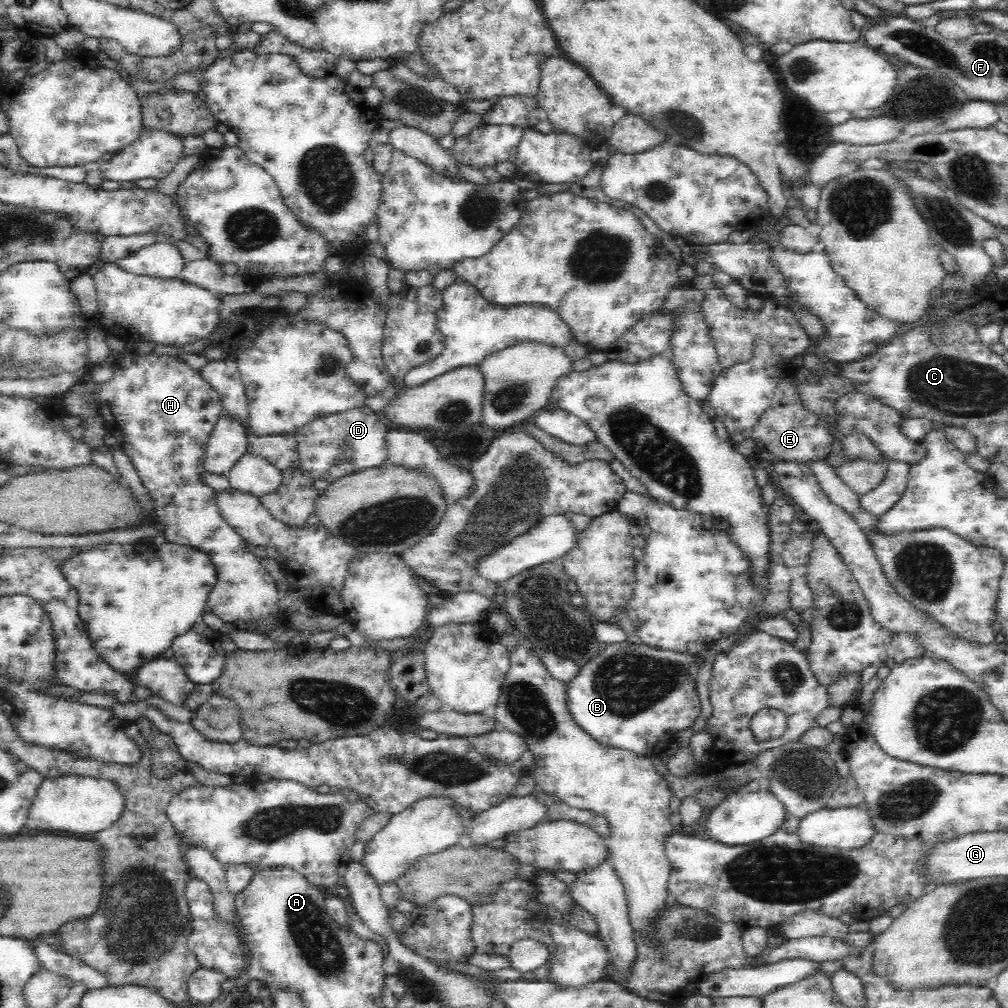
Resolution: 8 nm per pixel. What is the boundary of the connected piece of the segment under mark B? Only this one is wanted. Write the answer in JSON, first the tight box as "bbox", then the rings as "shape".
{"bbox":[568,642,700,758],"shape":[[[630,642],[604,648],[602,654],[588,666],[582,666],[580,674],[568,684],[568,709],[572,718],[600,744],[627,750],[637,758],[648,757],[662,740],[668,740],[676,732],[692,726],[700,714],[700,701],[694,692],[694,680],[699,668],[693,657],[694,654],[656,650],[646,644],[636,646]]]}

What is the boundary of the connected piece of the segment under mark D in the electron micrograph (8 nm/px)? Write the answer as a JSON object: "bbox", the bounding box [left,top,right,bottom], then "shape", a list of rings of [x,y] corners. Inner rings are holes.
{"bbox":[294,406,389,483],"shape":[[[364,406],[317,418],[294,434],[297,440],[299,467],[310,473],[310,478],[327,480],[330,483],[358,471],[381,468],[388,458],[387,434],[389,429],[389,425],[382,421],[375,411]]]}

